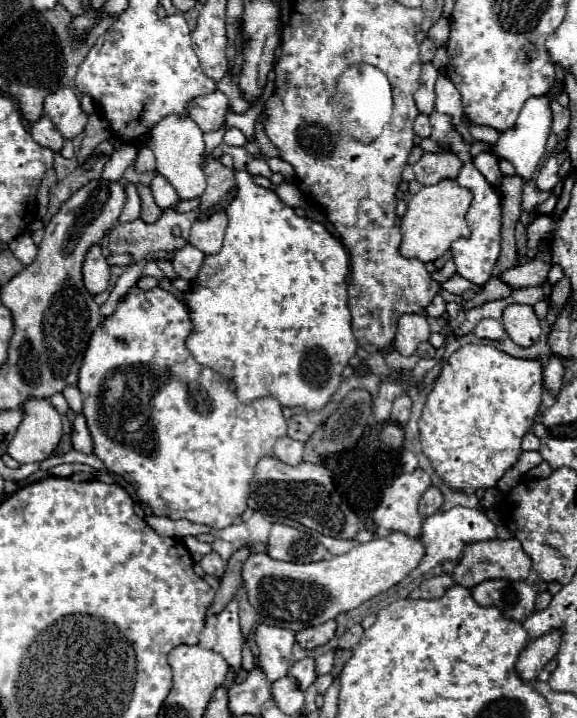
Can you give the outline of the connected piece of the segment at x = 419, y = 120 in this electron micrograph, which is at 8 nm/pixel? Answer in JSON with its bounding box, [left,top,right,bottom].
[414,115,430,137]

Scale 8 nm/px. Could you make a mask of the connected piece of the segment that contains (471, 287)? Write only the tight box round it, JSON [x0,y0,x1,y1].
[440,273,482,295]

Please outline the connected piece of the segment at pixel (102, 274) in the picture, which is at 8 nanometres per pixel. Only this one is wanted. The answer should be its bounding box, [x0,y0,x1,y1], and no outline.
[84,245,110,295]

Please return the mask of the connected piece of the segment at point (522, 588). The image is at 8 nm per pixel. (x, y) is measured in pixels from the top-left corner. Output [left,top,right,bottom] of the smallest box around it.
[470,579,536,621]

